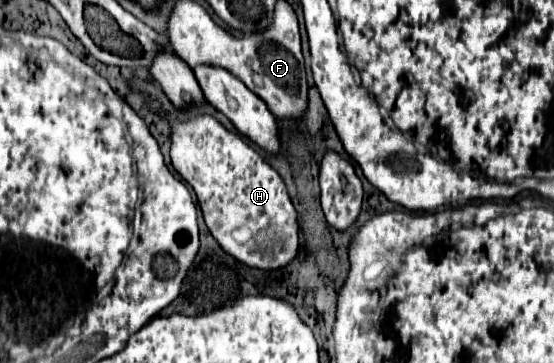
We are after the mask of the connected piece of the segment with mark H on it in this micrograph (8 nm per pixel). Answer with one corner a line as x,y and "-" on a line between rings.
202,115
192,121
172,123
172,147
170,157
174,169
192,185
198,205
202,209
204,221
212,233
212,237
220,243
220,247
242,261
248,267
256,269
282,269
286,267
298,253
298,223
296,209
286,193
286,185
282,177
238,135
230,133
224,125
220,125
214,117

